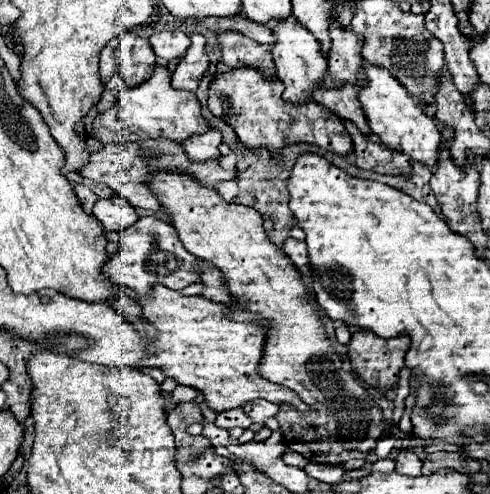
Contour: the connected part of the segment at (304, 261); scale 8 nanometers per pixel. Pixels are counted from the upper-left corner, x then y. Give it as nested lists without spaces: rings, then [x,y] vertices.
[[[287,238],[285,246],[283,246],[285,254],[293,260],[293,264],[297,266],[297,270],[303,276],[311,276],[311,264],[309,264],[309,256],[307,256],[307,244],[299,242],[295,238]]]

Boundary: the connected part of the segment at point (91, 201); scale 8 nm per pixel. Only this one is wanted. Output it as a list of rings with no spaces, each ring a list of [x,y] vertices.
[[[73,184],[73,190],[75,190],[75,194],[77,194],[77,198],[79,198],[81,206],[83,206],[83,210],[87,214],[91,214],[91,210],[93,210],[93,206],[97,202],[97,196],[87,186],[83,186],[83,184]]]

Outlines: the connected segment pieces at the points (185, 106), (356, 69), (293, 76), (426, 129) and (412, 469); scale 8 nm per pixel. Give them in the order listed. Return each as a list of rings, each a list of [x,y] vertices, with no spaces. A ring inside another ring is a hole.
[[[155,66],[153,76],[137,86],[127,88],[117,98],[115,106],[103,114],[99,114],[93,122],[93,130],[103,144],[109,142],[137,142],[137,140],[153,140],[167,138],[177,144],[183,144],[187,138],[195,134],[205,134],[209,130],[205,118],[201,116],[201,104],[191,92],[177,92],[169,84],[171,74],[167,68]]]
[[[331,22],[331,48],[327,54],[327,78],[337,80],[341,86],[345,82],[357,84],[357,76],[361,76],[361,34],[355,34],[351,28],[343,28]]]
[[[293,16],[285,20],[273,20],[271,30],[275,36],[275,44],[271,48],[277,78],[285,84],[283,98],[287,102],[305,102],[311,100],[313,88],[325,80],[325,56],[321,54],[321,44],[317,44],[317,38]]]
[[[365,64],[363,74],[367,78],[361,86],[357,86],[357,94],[359,94],[359,102],[363,106],[371,132],[377,134],[385,146],[405,152],[411,160],[417,160],[421,164],[435,168],[439,140],[441,140],[441,134],[439,134],[439,128],[435,126],[435,122],[423,112],[423,108],[419,104],[415,104],[415,100],[409,96],[409,92],[405,92],[405,88],[401,88],[399,80],[393,78],[385,68]]]
[[[405,452],[405,456],[397,456],[397,472],[405,476],[419,476],[421,474],[421,460],[413,452]]]

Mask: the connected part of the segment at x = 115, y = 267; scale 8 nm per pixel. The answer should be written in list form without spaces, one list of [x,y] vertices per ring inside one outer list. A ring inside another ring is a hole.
[[[145,216],[123,232],[121,250],[117,256],[111,256],[103,272],[119,286],[133,290],[137,296],[149,296],[155,284],[163,284],[173,290],[183,290],[185,286],[197,282],[201,276],[199,264],[201,260],[183,248],[177,230],[169,222],[163,222],[155,216]]]

